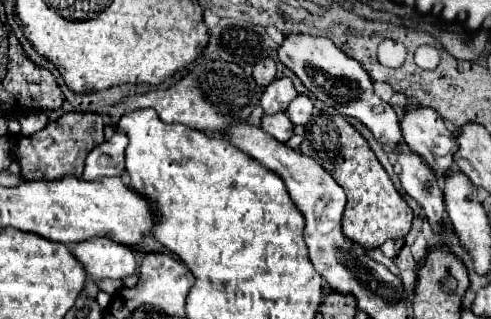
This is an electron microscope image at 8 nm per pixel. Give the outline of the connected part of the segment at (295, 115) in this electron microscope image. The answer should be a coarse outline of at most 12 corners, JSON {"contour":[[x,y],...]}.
{"contour":[[297,96],[287,116],[291,124],[305,126],[313,114],[313,102]]}

